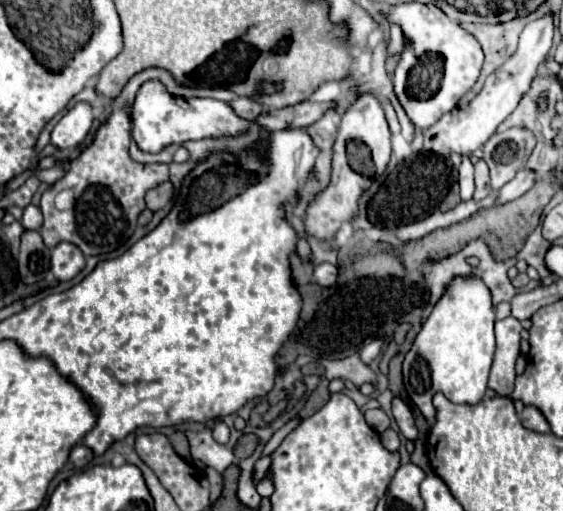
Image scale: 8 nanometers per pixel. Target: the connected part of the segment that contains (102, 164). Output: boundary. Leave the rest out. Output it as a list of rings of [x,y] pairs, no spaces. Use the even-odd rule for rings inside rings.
[[[115,109],[97,129],[93,143],[71,161],[63,179],[59,179],[41,197],[41,211],[45,217],[39,229],[47,247],[55,247],[61,241],[77,245],[85,257],[115,251],[123,245],[137,227],[137,217],[145,209],[145,191],[157,187],[169,179],[165,165],[141,165],[129,157],[129,115]],[[63,189],[71,189],[75,203],[71,209],[59,211],[55,207],[55,195]]]

